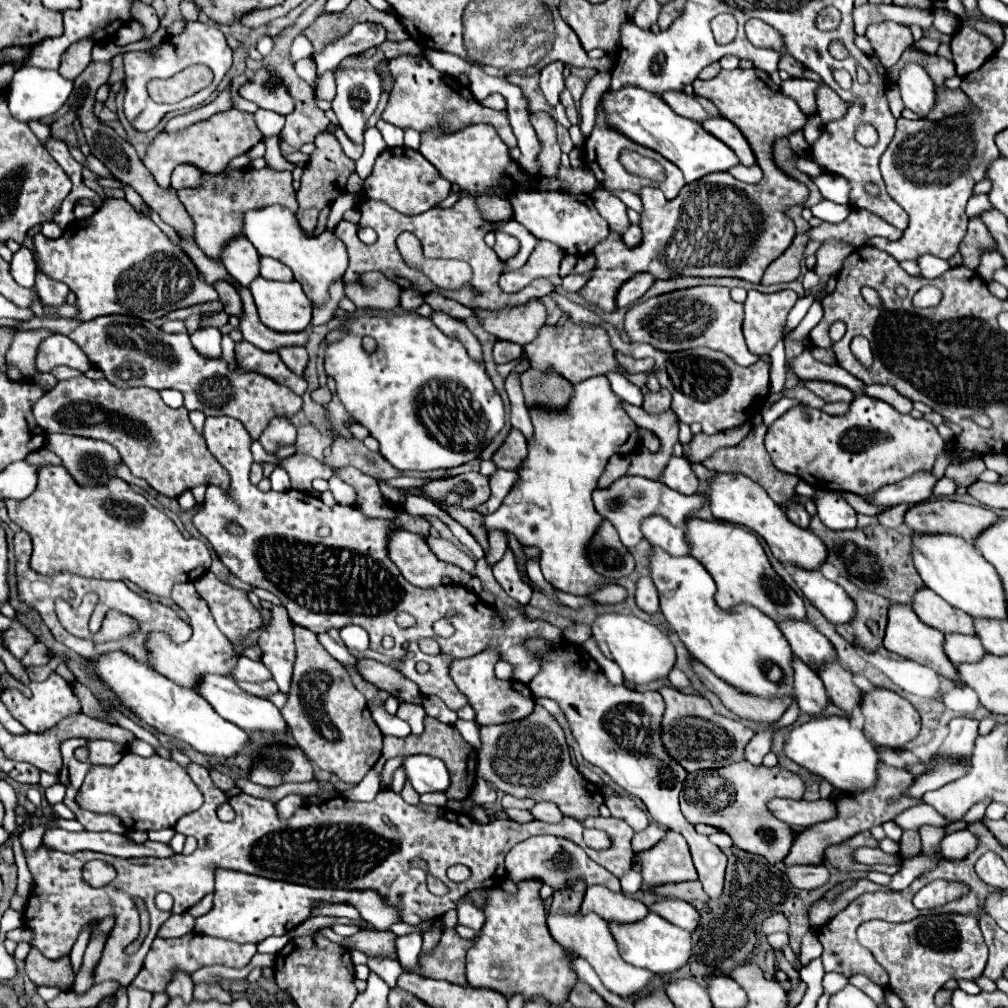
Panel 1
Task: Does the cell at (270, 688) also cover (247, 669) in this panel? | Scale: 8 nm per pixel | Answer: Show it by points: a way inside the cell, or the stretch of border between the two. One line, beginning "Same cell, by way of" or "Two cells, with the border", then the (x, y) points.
Two cells, with the border (237, 682), (244, 681), (247, 683), (262, 683), (266, 682), (266, 680), (273, 679)

